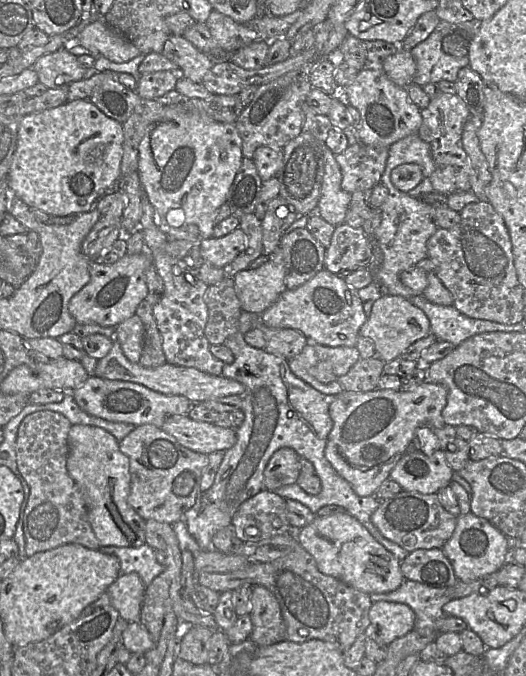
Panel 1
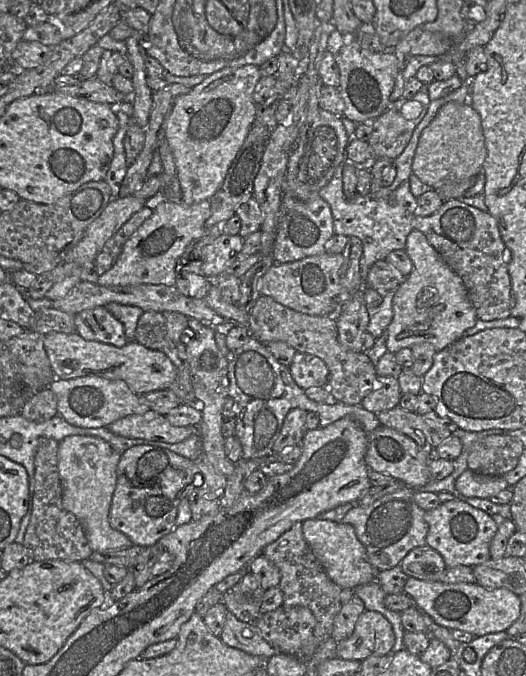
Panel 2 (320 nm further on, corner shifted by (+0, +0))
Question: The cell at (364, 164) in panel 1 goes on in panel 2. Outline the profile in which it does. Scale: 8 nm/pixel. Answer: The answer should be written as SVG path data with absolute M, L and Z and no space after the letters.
M424 85L412 97L390 102L388 108L372 121L372 132L367 142L375 159L388 157L395 160L407 146L431 102L427 86Z

